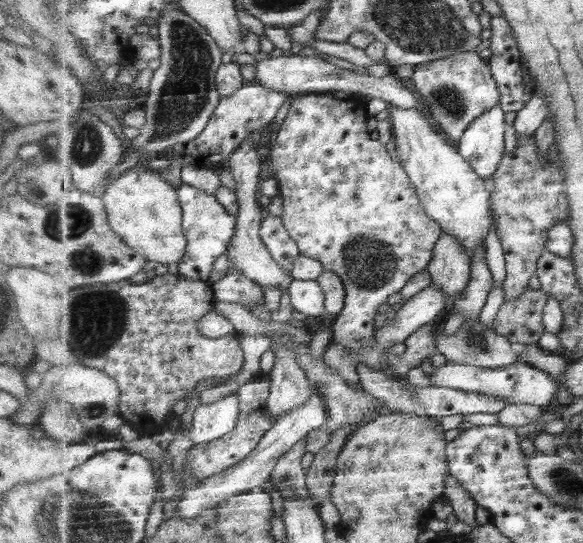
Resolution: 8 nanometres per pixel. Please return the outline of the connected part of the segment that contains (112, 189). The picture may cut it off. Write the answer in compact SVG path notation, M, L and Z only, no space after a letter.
M144 164L126 170L117 181L107 185L102 193L111 228L123 242L142 252L154 264L171 264L182 261L186 255L187 239L183 230L183 207L178 190L166 182L158 172L145 168Z

